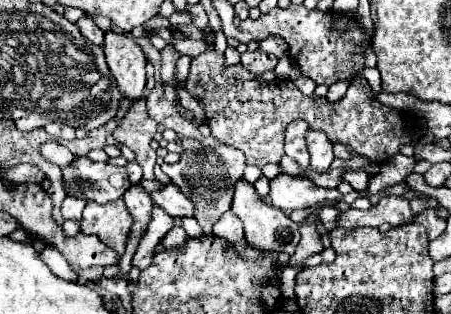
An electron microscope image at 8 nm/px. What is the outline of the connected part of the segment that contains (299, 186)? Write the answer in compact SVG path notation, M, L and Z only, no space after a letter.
M279 175L277 179L271 181L269 203L281 211L293 211L293 209L317 207L323 201L337 200L351 205L359 197L359 193L354 190L342 195L337 189L317 187L313 181L303 177Z

